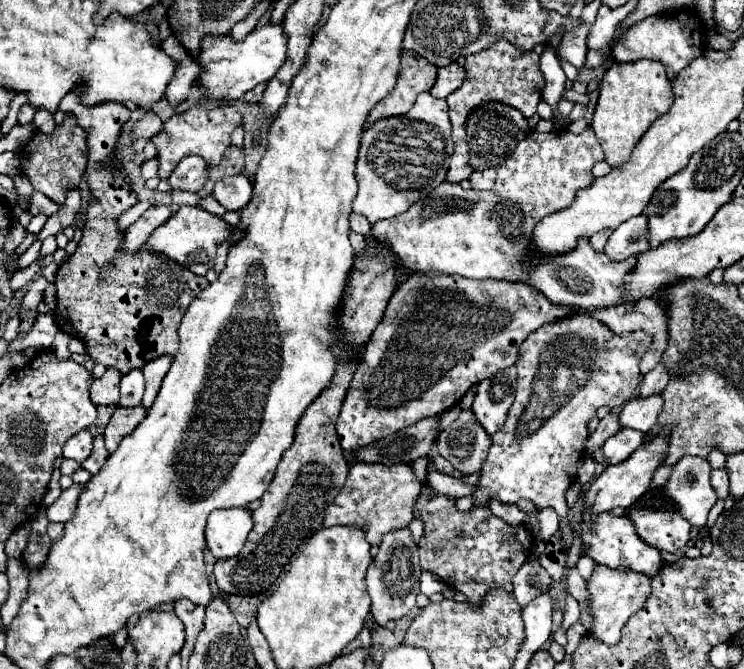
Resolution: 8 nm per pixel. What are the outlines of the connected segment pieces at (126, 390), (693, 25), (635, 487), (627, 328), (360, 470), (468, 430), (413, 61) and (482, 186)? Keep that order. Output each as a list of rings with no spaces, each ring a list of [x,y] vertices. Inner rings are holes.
[[[132,370],[120,380],[120,406],[136,406],[142,402],[144,376],[140,370]]]
[[[680,12],[678,18],[662,18],[662,16],[650,16],[636,26],[632,26],[620,42],[614,46],[614,58],[616,62],[634,62],[634,60],[656,60],[662,62],[668,78],[674,80],[680,70],[684,70],[694,58],[702,56],[704,52],[704,28],[698,20],[694,20],[692,14]]]
[[[664,428],[660,430],[654,440],[650,440],[648,444],[642,444],[640,448],[636,448],[624,462],[616,464],[616,466],[608,466],[600,478],[590,486],[588,492],[584,492],[584,500],[582,500],[582,508],[592,508],[592,514],[596,516],[598,512],[608,512],[612,508],[628,508],[632,506],[652,484],[654,472],[656,468],[660,468],[666,460],[668,454],[668,436],[670,436],[672,428]]]
[[[650,298],[650,300],[642,300],[638,304],[632,304],[632,306],[612,306],[612,308],[600,308],[600,310],[596,308],[590,314],[596,320],[608,324],[608,328],[612,328],[612,332],[634,332],[634,330],[652,332],[652,338],[654,338],[652,348],[644,354],[639,365],[640,372],[648,374],[660,362],[662,352],[668,348],[668,324],[666,324],[668,322],[668,314],[664,310],[666,310],[666,302],[662,298],[658,298],[658,300]]]
[[[352,464],[344,488],[324,512],[324,526],[364,526],[368,542],[372,546],[380,546],[384,534],[408,528],[414,518],[412,506],[420,488],[422,484],[404,464]]]
[[[472,408],[462,410],[460,416],[440,432],[436,446],[440,456],[444,456],[462,474],[474,474],[482,468],[492,438],[476,420]]]
[[[402,52],[400,58],[400,70],[394,90],[382,98],[368,114],[368,120],[364,122],[364,130],[368,130],[372,124],[376,124],[382,118],[390,116],[402,116],[406,114],[416,96],[420,92],[430,92],[430,88],[436,82],[436,66],[428,64],[428,60],[420,60],[416,52]]]
[[[486,168],[482,172],[474,170],[470,174],[470,184],[474,190],[490,190],[494,186],[494,180],[496,180],[496,170],[494,168]]]

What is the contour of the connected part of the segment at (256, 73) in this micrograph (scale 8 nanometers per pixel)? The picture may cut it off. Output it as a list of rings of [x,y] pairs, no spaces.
[[[270,22],[260,28],[254,28],[250,34],[246,34],[244,40],[234,40],[230,34],[204,36],[200,40],[198,56],[192,56],[192,60],[202,66],[198,84],[206,90],[204,98],[216,100],[216,102],[222,102],[222,100],[236,102],[256,84],[268,82],[286,60],[286,42],[288,38],[284,36],[284,30],[280,28],[280,24],[270,24]]]

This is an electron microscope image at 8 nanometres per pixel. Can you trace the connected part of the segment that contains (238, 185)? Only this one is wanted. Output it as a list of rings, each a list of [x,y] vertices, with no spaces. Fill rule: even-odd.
[[[238,174],[216,182],[212,196],[226,208],[226,210],[242,210],[252,198],[252,184],[248,176]]]

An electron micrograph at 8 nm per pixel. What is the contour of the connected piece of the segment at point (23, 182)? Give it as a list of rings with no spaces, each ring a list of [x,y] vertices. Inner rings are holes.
[[[24,174],[22,176],[14,176],[14,184],[18,188],[18,206],[20,208],[26,208],[28,206],[28,198],[34,192],[34,188],[32,188],[30,180]]]

